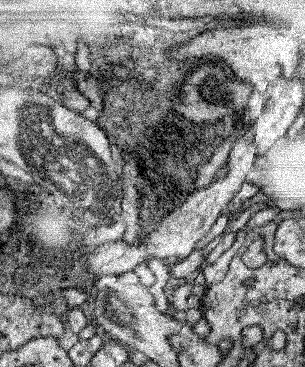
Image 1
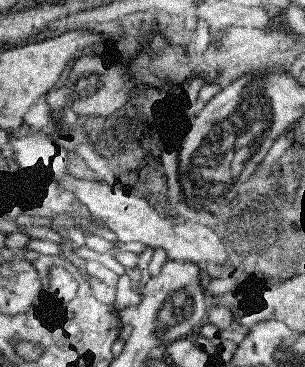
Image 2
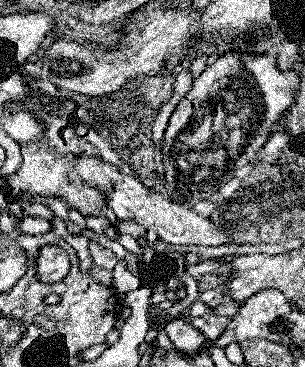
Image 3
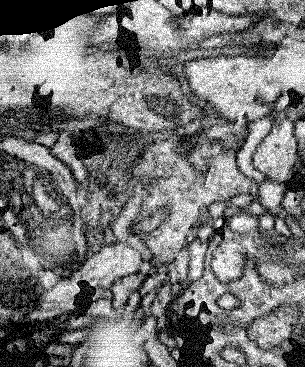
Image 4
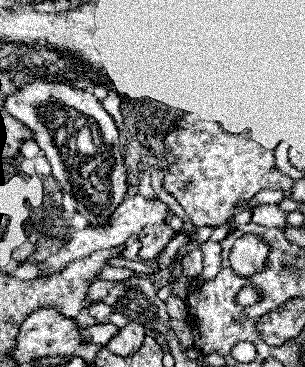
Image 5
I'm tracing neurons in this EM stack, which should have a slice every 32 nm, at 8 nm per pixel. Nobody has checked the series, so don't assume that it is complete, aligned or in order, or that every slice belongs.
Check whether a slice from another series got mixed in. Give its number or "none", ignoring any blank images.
none

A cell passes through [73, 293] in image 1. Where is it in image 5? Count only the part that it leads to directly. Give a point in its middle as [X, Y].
[114, 274]

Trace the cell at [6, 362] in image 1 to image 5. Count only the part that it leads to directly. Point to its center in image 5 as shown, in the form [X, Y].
[45, 333]

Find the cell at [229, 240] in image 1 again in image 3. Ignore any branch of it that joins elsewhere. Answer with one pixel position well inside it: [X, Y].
[103, 259]

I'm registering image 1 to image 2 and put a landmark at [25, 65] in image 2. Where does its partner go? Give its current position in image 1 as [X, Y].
[265, 45]

